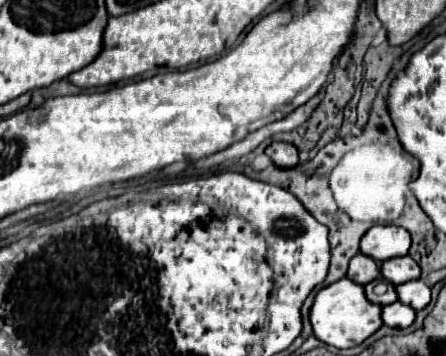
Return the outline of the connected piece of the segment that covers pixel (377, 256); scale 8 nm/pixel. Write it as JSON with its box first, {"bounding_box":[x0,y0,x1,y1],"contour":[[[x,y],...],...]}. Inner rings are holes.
{"bounding_box":[360,226,410,262],"contour":[[[372,226],[360,240],[360,252],[376,262],[406,256],[408,248],[410,234],[398,226]]]}

